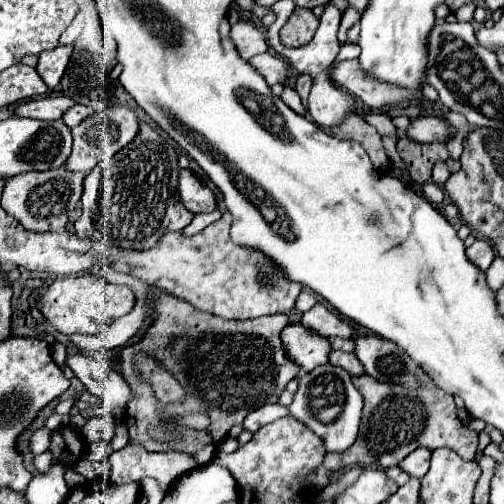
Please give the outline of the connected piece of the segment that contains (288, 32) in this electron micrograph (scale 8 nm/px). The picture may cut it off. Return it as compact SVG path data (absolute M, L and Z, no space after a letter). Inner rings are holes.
M294 10L290 20L280 30L280 38L284 46L302 46L306 44L318 28L318 18L312 10Z

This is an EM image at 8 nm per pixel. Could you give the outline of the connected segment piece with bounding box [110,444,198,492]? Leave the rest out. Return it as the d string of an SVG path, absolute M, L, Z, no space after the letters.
M126 444L122 450L112 452L110 456L110 474L116 480L116 484L128 484L138 482L144 476L156 478L166 492L168 486L174 484L174 480L190 468L196 468L192 456L182 452L146 452L142 444Z

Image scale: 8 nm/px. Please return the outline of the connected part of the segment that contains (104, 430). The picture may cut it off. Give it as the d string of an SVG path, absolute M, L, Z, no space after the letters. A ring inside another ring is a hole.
M96 416L90 418L82 428L80 434L86 444L98 442L98 440L112 440L114 436L114 418L112 416Z

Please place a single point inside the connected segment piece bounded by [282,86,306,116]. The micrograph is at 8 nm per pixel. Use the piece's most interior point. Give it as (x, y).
(291, 98)

